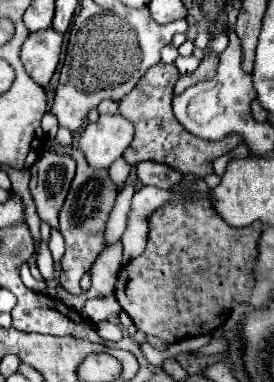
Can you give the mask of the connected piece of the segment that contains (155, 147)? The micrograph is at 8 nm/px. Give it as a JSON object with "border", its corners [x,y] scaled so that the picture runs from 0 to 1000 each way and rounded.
{"border":[[[584,162],[540,181],[504,223],[467,249],[453,249],[453,259],[438,264],[438,301],[489,327],[496,353],[445,411],[474,432],[496,432],[511,421],[577,421],[613,437],[635,437],[664,458],[752,463],[766,453],[774,416],[832,401],[883,369],[861,353],[839,353],[832,364],[759,374],[759,369],[737,369],[737,364],[715,364],[708,353],[693,353],[628,296],[628,254],[635,254],[628,228],[650,202],[657,202],[657,191],[650,191],[642,170]]]}

